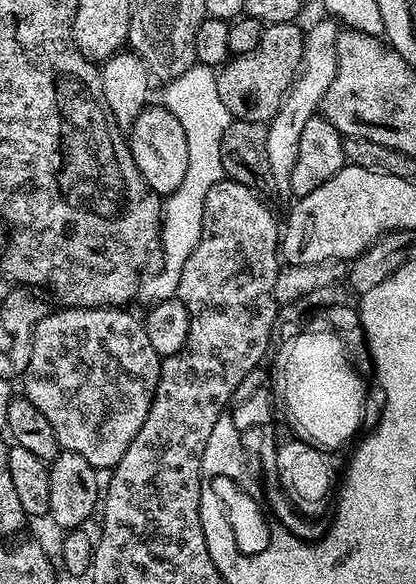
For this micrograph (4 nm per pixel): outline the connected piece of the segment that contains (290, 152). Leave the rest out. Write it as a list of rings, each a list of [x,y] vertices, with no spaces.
[[[326,21],[317,23],[312,30],[308,29],[304,33],[303,59],[299,65],[299,73],[292,80],[277,112],[270,122],[266,123],[265,152],[269,152],[269,172],[276,191],[290,191],[293,164],[297,164],[297,147],[301,144],[301,132],[307,121],[320,113],[325,92],[329,92],[329,84],[333,84],[333,76],[337,72],[337,40],[340,27],[334,21]]]

